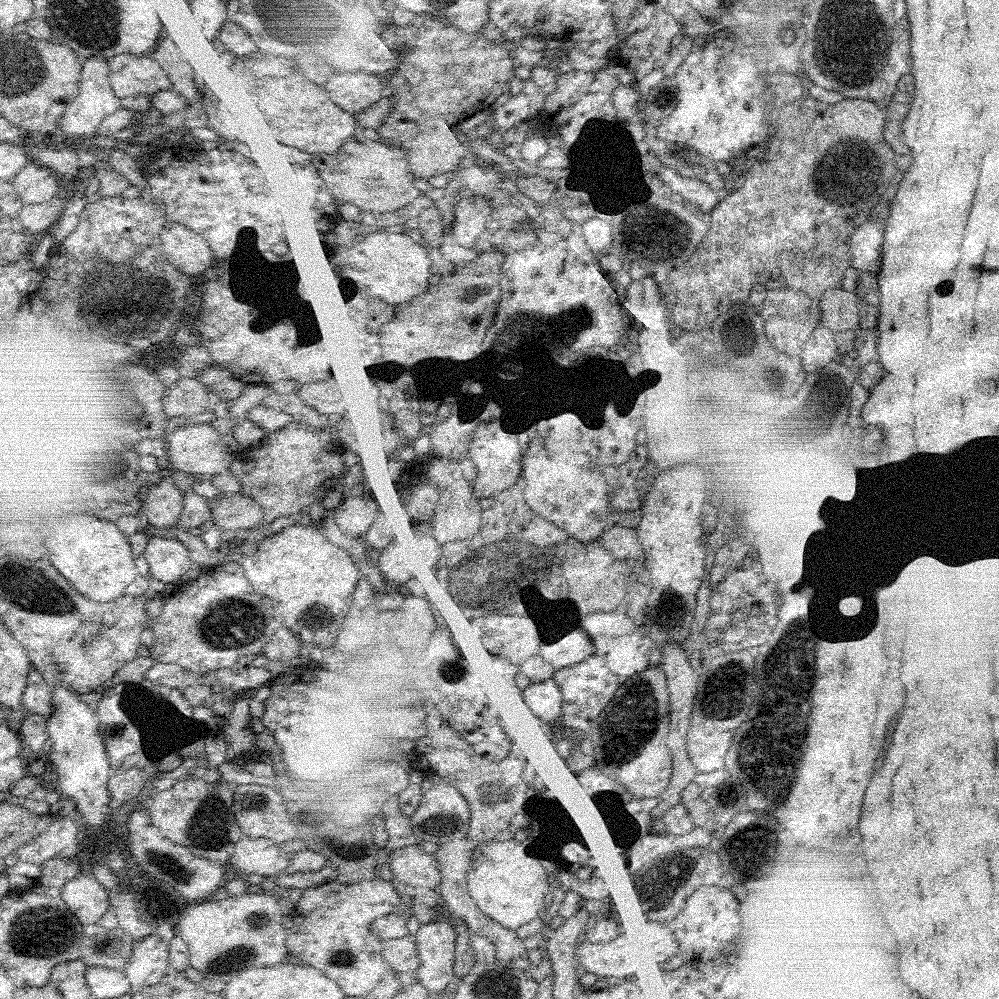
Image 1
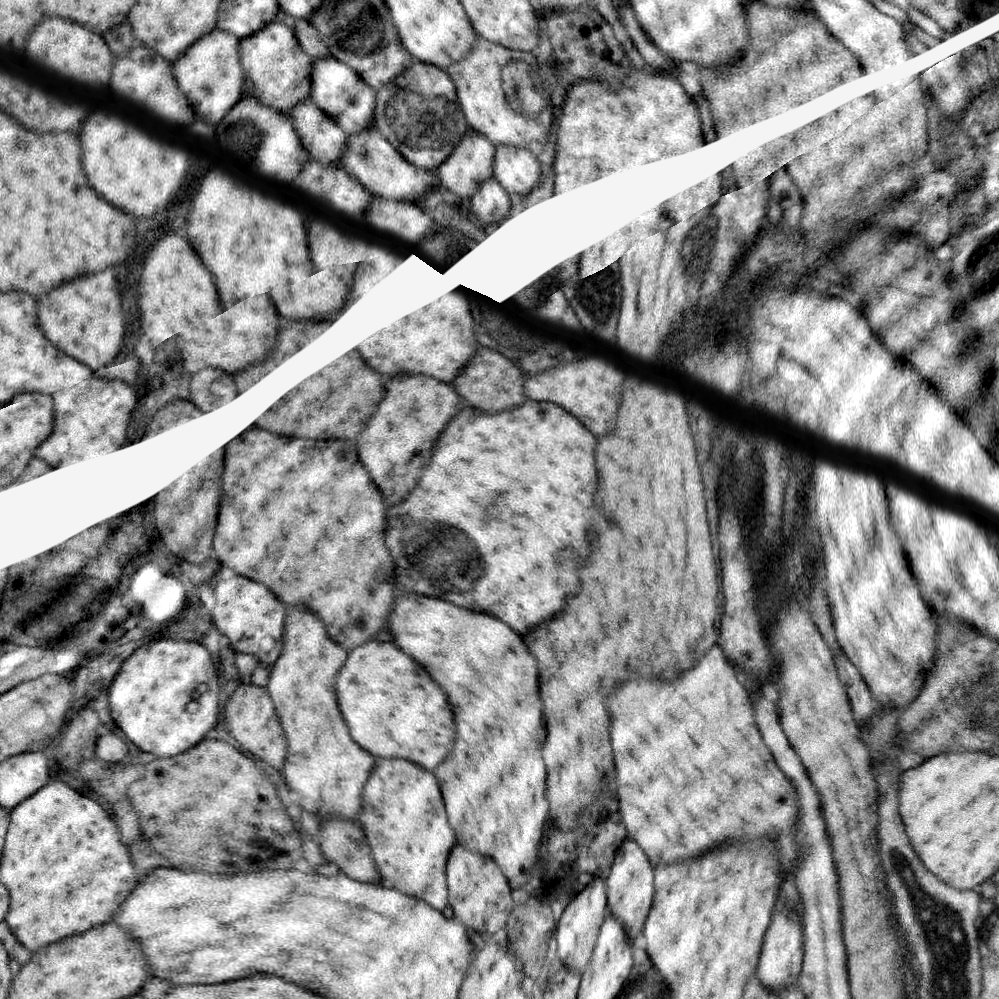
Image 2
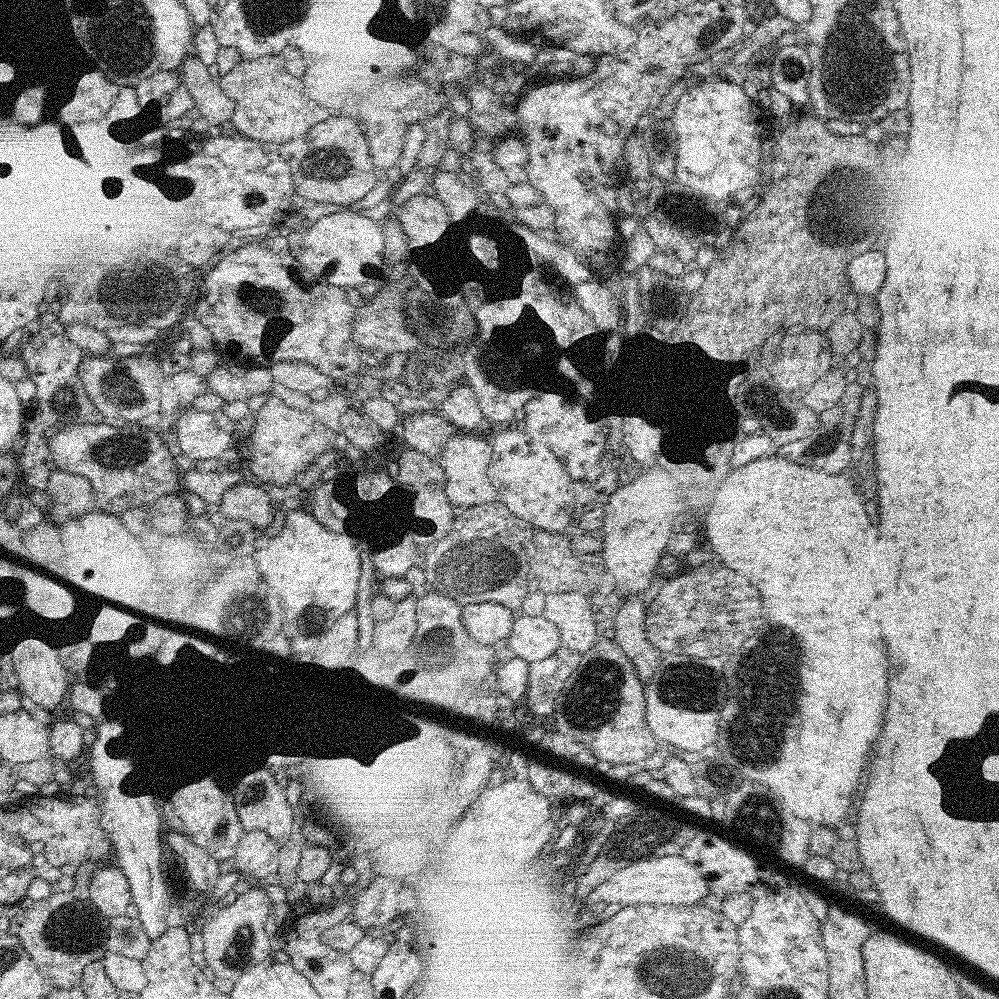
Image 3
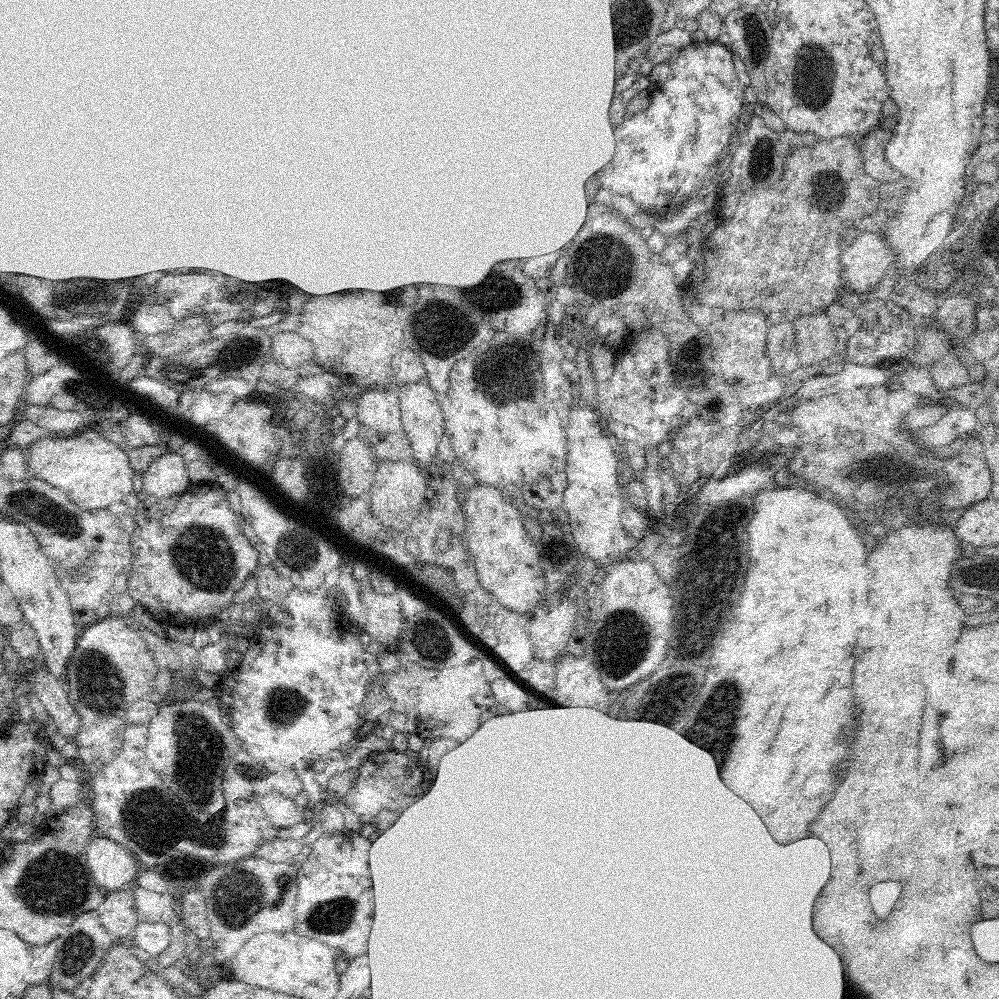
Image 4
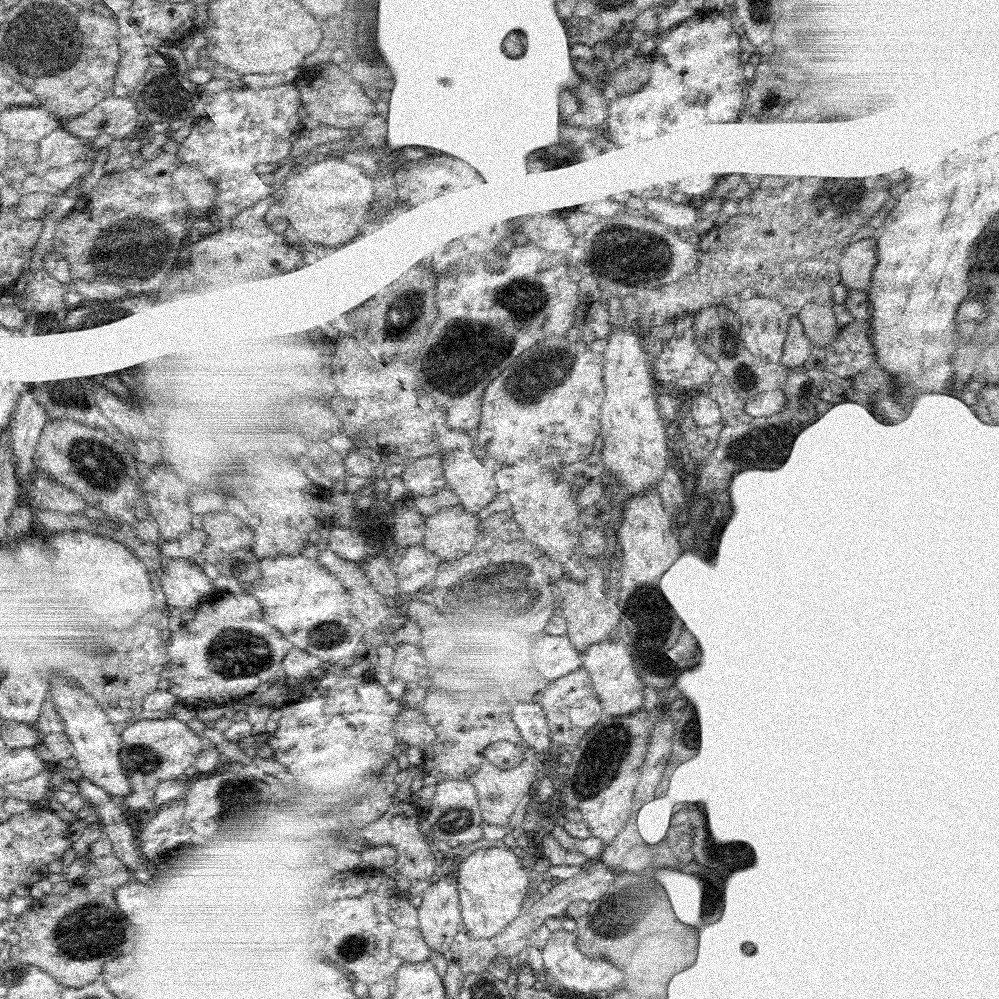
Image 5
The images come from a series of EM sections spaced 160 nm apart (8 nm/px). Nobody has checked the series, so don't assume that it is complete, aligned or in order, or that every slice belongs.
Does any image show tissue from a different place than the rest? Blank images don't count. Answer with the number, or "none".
2

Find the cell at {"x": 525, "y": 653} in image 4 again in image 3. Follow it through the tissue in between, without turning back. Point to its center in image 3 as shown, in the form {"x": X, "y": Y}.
{"x": 533, "y": 638}

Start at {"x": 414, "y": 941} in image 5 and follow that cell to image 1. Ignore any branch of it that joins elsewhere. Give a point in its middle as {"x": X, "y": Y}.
{"x": 401, "y": 954}

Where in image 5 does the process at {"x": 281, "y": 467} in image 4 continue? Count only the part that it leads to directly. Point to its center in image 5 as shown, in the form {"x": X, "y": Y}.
{"x": 347, "y": 543}

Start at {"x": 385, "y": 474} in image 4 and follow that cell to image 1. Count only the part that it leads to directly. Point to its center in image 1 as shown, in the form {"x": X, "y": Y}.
{"x": 456, "y": 516}

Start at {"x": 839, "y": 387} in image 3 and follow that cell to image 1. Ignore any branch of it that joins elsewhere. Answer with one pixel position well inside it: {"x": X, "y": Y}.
{"x": 821, "y": 348}

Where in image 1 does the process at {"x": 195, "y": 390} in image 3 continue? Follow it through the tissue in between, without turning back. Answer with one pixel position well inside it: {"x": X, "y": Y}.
{"x": 190, "y": 398}

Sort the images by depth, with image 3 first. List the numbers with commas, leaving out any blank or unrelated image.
3, 1, 5, 4

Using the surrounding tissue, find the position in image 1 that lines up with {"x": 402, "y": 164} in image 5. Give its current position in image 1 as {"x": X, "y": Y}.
{"x": 450, "y": 231}

